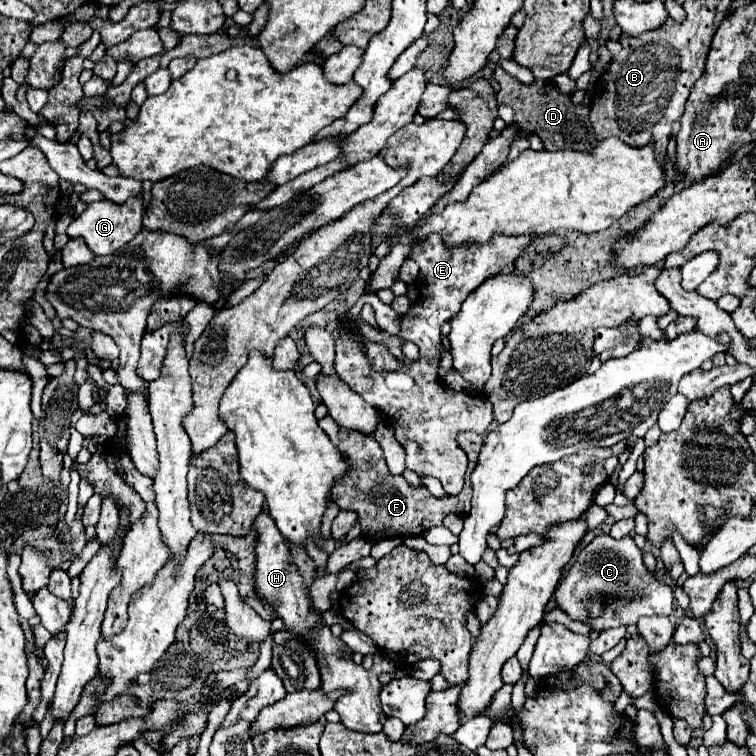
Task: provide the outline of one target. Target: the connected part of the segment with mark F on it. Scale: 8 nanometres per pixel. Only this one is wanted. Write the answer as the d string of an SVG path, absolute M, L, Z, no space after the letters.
M327 415L323 417L323 431L327 437L345 453L345 457L351 461L351 473L355 477L363 479L343 479L339 487L335 487L333 501L341 509L353 509L361 517L361 529L363 537L369 541L381 541L387 537L413 537L413 535L423 535L427 529L441 525L445 515L457 513L457 515L467 515L471 510L472 485L470 475L479 457L479 449L483 447L483 439L477 433L461 433L459 445L469 458L467 473L465 474L465 485L459 495L437 499L433 497L425 487L411 487L405 477L393 477L389 473L389 467L383 457L381 445L373 437L363 437L361 433L351 433L349 429L339 429L335 421Z

